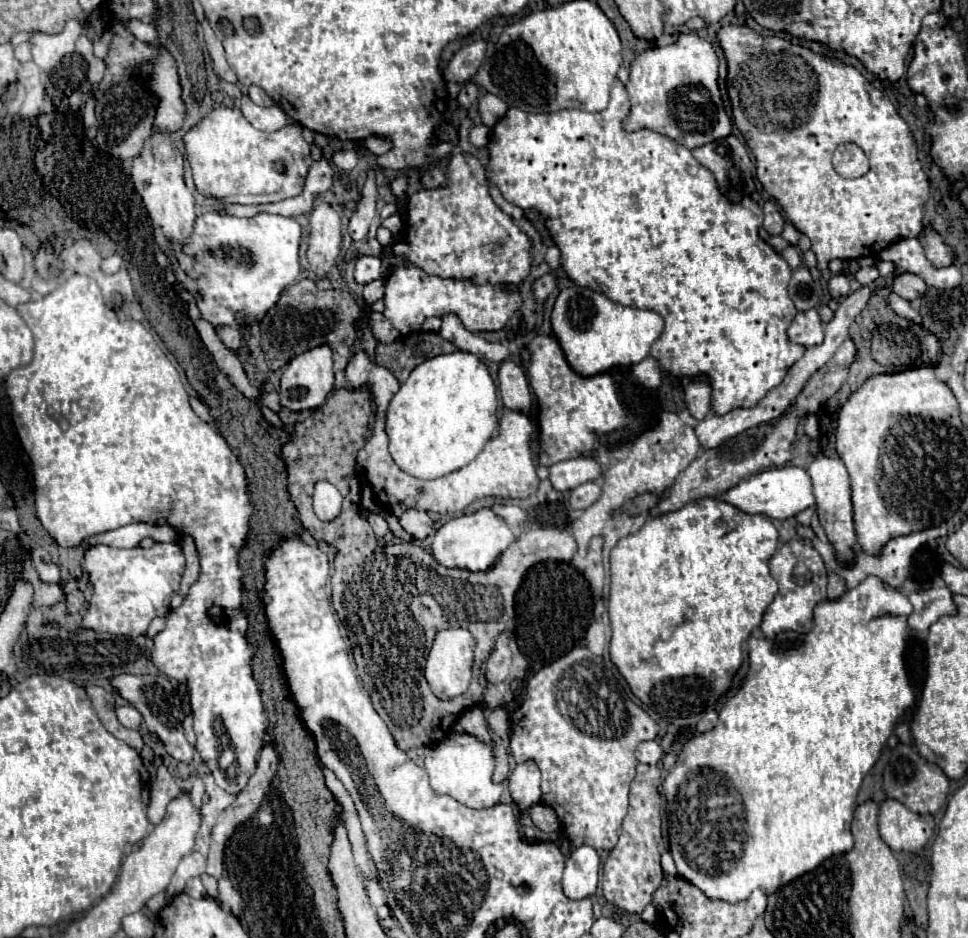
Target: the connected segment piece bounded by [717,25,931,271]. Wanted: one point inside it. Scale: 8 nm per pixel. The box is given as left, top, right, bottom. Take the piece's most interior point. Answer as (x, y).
(793, 146)

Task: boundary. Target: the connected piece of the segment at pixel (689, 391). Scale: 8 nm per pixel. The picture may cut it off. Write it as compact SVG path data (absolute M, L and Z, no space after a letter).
M705 375L689 379L689 383L685 385L685 403L695 419L703 419L707 415L711 407L711 385Z

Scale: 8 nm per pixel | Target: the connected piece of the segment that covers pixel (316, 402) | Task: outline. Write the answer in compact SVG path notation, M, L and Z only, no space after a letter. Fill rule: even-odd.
M327 345L315 347L311 351L305 351L303 355L295 357L287 369L281 375L281 385L279 385L279 397L281 397L281 407L289 411L305 411L305 409L317 409L327 393L333 389L333 355Z

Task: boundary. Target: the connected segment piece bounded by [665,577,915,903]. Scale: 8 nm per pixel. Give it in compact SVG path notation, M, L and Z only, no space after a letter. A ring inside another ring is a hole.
M867 577L859 587L849 589L839 601L823 601L815 607L815 627L811 633L807 635L799 635L793 631L781 633L775 639L749 639L749 673L745 677L743 687L735 693L735 697L721 709L719 713L719 723L701 735L695 735L693 739L689 739L677 759L677 771L671 771L665 779L665 791L669 787L675 787L675 783L679 781L679 775L685 775L685 771L689 771L689 767L717 767L717 771L725 771L725 775L729 775L729 779L733 779L733 783L737 783L737 787L741 787L741 795L743 795L743 807L745 807L745 841L743 841L743 857L737 861L737 865L723 873L723 875L709 875L701 869L697 869L693 863L689 863L685 859L685 851L681 847L671 849L671 855L675 859L677 865L677 873L679 877L687 879L689 883L693 883L697 889L701 889L709 899L719 899L725 903L741 903L745 899L749 899L753 889L761 889L765 893L775 893L779 887L787 885L789 881L817 869L825 859L839 855L839 853L847 853L853 849L853 835L851 835L851 819L853 819L853 809L857 805L857 793L861 787L863 777L869 773L869 769L875 765L875 761L879 759L879 753L885 745L885 741L889 739L897 719L913 705L915 695L913 689L909 685L907 673L905 673L905 663L903 663L903 651L907 645L907 637L909 637L909 627L907 627L907 617L911 615L913 605L909 603L909 599L897 591L891 589L889 585L885 585L881 579L877 577Z

